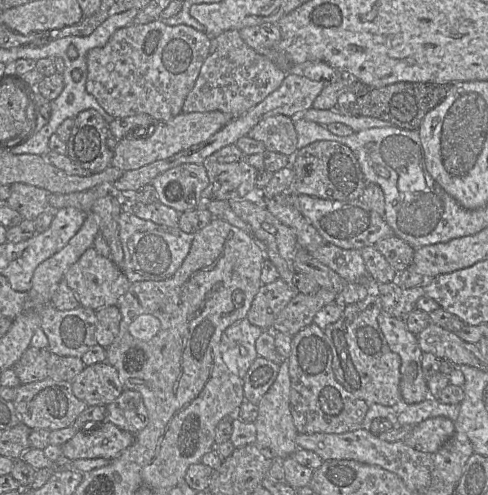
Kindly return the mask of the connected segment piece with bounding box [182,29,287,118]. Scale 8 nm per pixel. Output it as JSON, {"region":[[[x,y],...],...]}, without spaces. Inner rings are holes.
{"region":[[[227,30],[210,39],[209,55],[184,101],[182,112],[222,111],[236,118],[264,100],[285,79],[287,73],[248,46],[239,30]]]}

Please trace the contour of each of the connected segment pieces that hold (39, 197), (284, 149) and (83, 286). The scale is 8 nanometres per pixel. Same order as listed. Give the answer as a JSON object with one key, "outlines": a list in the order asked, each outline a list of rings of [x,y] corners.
{"outlines":[[[[24,183],[10,186],[7,205],[17,211],[23,219],[35,220],[48,208],[48,195],[45,189]]],[[[274,115],[257,123],[248,133],[261,141],[267,150],[293,157],[298,151],[298,135],[292,117]]],[[[94,247],[87,249],[79,260],[68,268],[63,280],[77,297],[80,306],[93,311],[106,306],[117,306],[131,284],[122,269],[110,258],[100,255]]]]}

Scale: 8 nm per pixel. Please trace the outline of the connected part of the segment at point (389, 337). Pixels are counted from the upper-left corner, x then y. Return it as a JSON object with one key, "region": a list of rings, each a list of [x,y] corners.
{"region":[[[383,313],[378,324],[389,348],[401,358],[399,389],[404,405],[416,404],[430,397],[422,371],[422,355],[418,337],[408,330],[403,319]]]}

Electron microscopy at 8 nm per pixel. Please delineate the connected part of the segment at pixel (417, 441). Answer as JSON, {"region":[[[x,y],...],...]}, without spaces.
{"region":[[[434,417],[427,419],[416,426],[402,441],[412,448],[435,454],[455,434],[455,422],[446,417]]]}

